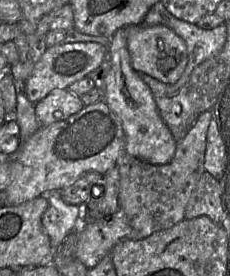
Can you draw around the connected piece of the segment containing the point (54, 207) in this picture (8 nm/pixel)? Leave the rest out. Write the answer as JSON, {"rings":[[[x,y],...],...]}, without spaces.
{"rings":[[[47,191],[42,194],[48,200],[48,208],[41,222],[50,238],[52,248],[58,247],[65,236],[77,230],[81,222],[81,208],[67,204],[61,197],[61,191]]]}

